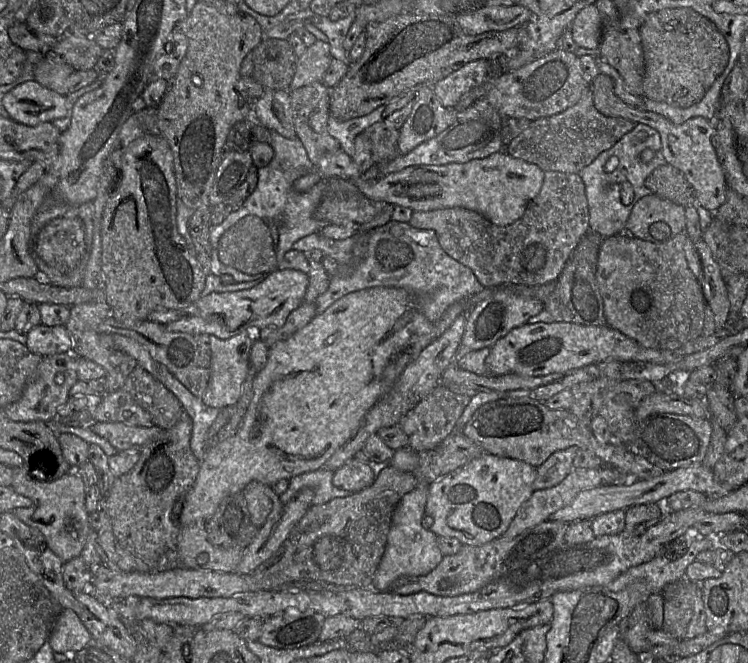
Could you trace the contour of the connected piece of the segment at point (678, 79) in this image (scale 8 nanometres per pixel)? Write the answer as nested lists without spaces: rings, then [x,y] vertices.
[[[666,8],[650,13],[639,28],[644,54],[644,97],[675,107],[700,101],[729,59],[725,37],[715,24],[691,8]]]

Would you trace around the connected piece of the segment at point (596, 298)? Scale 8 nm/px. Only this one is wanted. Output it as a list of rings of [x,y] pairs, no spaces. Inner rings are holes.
[[[593,235],[592,238],[584,238],[582,243],[574,249],[555,281],[555,289],[544,300],[543,310],[553,317],[554,322],[567,322],[587,326],[607,325],[603,299],[596,280],[599,242],[600,237],[598,235]]]

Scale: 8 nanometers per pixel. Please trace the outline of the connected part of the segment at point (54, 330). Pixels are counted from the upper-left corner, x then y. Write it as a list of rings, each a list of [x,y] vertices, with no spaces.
[[[38,325],[26,334],[25,346],[41,357],[72,351],[72,340],[65,326]]]

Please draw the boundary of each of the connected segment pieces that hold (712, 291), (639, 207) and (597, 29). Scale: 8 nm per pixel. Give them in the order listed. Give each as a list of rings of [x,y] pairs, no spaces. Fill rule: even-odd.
[[[703,238],[695,242],[695,248],[702,263],[705,299],[714,314],[716,328],[727,327],[730,300],[728,298],[726,281],[721,274],[720,266],[713,258],[712,252]]]
[[[654,193],[634,204],[626,222],[628,234],[653,243],[666,242],[685,230],[685,207]]]
[[[595,4],[582,8],[575,15],[569,27],[576,44],[590,49],[599,47],[602,35],[602,21]]]

